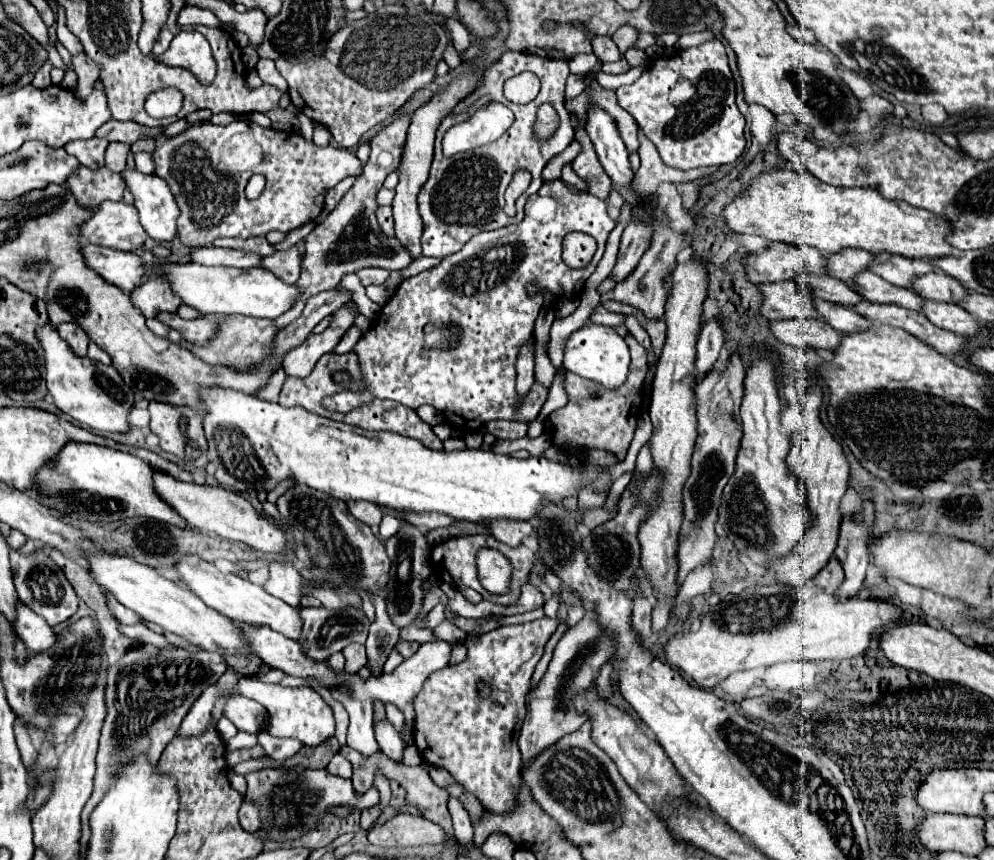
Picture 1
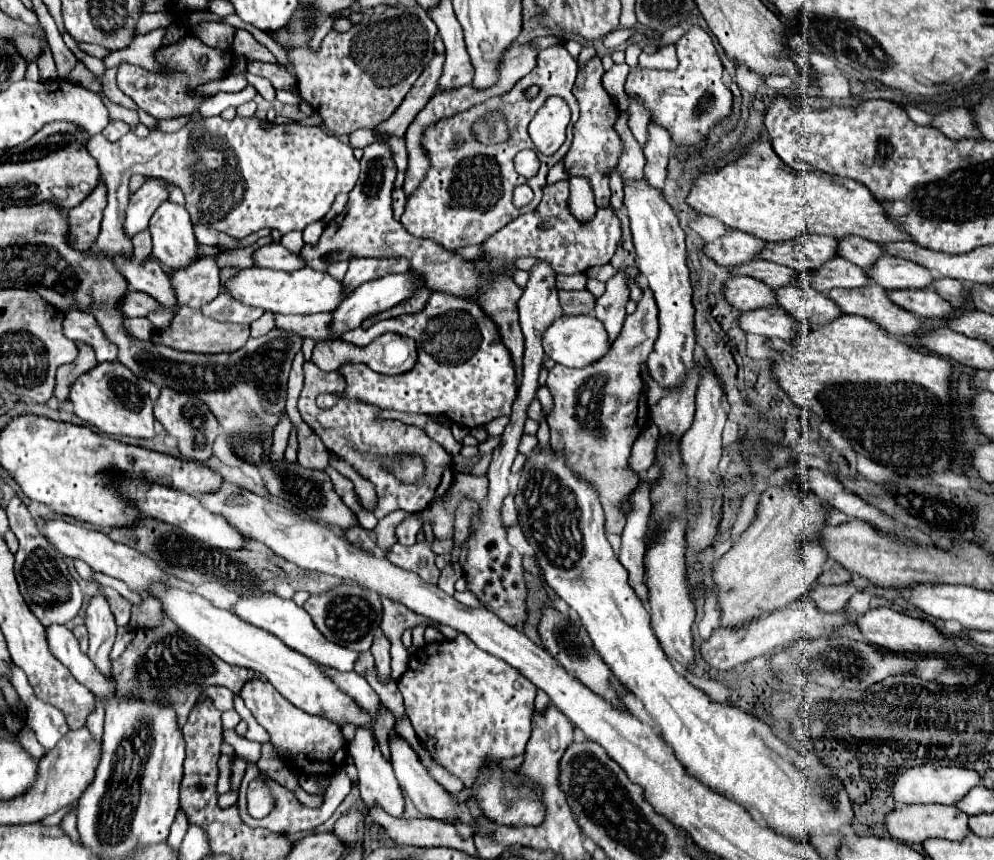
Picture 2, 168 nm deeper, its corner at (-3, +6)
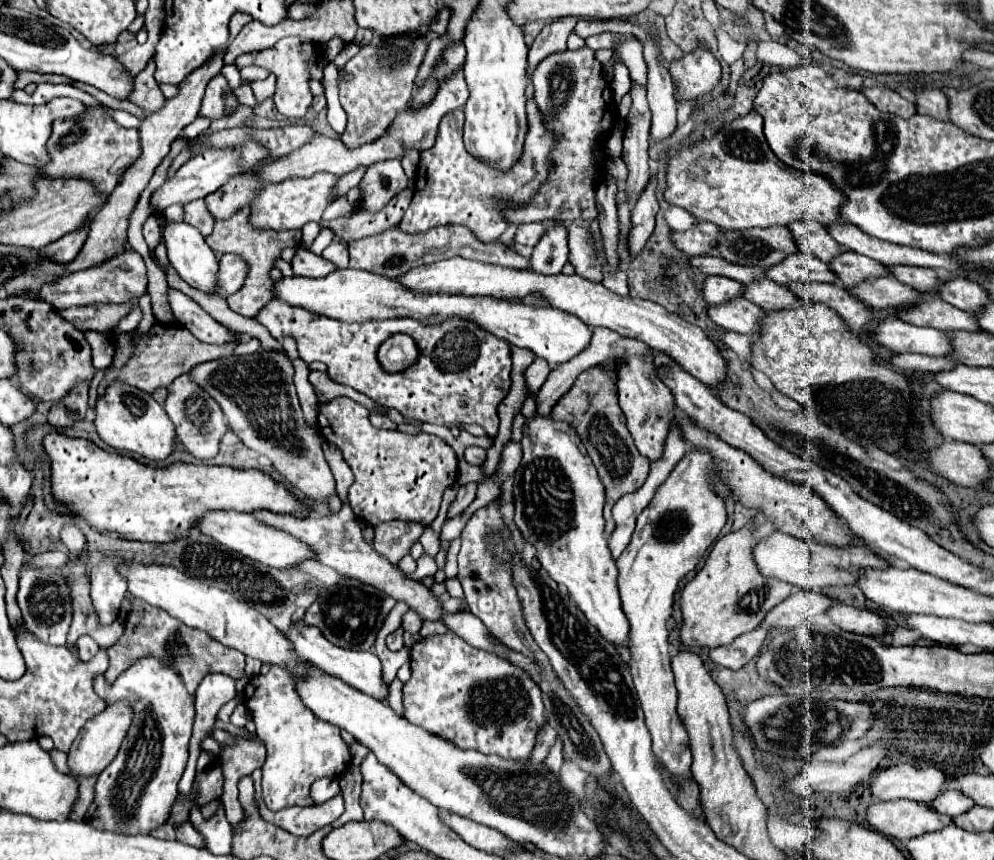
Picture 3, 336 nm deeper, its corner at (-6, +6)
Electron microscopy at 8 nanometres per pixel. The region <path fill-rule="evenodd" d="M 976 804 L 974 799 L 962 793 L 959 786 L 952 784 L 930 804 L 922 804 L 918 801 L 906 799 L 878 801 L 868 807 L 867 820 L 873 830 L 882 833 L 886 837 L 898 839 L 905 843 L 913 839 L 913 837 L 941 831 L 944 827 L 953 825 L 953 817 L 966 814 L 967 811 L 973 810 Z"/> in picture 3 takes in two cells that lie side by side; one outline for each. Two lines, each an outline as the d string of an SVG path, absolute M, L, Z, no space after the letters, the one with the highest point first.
M952 784L942 795L930 802L929 807L940 814L956 817L973 810L976 804L974 799L962 793L959 786Z
M906 799L870 805L867 820L873 830L903 843L954 824L953 817L934 811L929 804Z

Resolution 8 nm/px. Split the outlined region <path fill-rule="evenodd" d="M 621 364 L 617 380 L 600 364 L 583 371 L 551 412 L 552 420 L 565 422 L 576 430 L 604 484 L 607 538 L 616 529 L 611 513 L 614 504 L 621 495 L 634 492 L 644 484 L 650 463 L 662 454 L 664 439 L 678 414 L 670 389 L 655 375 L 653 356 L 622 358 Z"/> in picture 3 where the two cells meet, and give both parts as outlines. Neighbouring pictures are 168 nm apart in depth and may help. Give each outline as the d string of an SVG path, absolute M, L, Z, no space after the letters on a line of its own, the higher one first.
M635 356L621 359L618 373L619 406L627 419L627 427L634 439L635 447L650 462L662 454L664 439L674 423L678 410L670 389L662 384L654 372L653 356L637 358Z
M598 364L578 375L566 393L554 404L551 412L552 420L565 422L576 430L578 438L586 447L588 457L596 467L600 480L605 488L605 536L614 534L616 522L612 508L621 495L639 489L650 472L650 461L635 447L634 439L627 427L626 416L619 406L619 390L617 380Z

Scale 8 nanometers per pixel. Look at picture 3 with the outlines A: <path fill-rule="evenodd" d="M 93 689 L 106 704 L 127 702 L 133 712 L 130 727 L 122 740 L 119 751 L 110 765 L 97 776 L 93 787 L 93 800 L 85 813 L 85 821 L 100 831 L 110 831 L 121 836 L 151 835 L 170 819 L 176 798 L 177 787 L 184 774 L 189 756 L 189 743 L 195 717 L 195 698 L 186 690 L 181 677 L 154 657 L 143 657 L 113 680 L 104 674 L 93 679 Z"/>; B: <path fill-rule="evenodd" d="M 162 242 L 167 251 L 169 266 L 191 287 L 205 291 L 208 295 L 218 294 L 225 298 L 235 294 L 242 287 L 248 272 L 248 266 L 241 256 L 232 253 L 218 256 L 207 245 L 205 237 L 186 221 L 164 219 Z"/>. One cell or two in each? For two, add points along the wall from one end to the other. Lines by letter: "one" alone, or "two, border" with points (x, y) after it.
A: one
B: two, border (219, 256), (214, 286), (215, 293)

